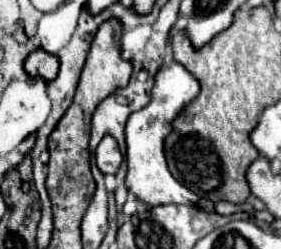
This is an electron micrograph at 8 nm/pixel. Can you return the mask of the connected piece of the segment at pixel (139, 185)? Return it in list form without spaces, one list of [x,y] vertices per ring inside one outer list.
[[[172,62],[170,66],[162,66],[160,72],[156,74],[156,84],[152,90],[152,102],[138,110],[132,112],[126,124],[126,162],[128,162],[128,174],[126,174],[126,188],[136,194],[142,202],[150,206],[160,206],[160,204],[196,204],[198,196],[184,188],[168,170],[166,158],[164,158],[164,138],[172,130],[172,120],[176,114],[198,96],[200,86],[198,80],[178,62]]]

